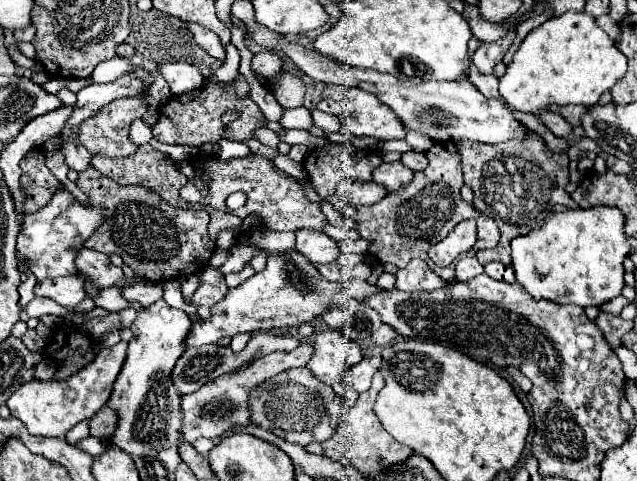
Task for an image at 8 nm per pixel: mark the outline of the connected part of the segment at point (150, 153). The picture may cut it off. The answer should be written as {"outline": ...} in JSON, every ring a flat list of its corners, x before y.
{"outline":[[144,144,138,148,136,154,132,156,126,156,126,158,106,158,106,156,94,156,92,158,92,166,106,174,108,178,120,182,120,184,134,184,134,186,144,186,152,192,156,192,162,200,166,200,168,204,172,206,178,206,178,208,196,208,196,204,190,204,190,202,184,202,178,198,178,190,182,188,186,176,176,168,176,164,172,160,166,158,166,154,162,154,160,150,152,148,150,144]]}

